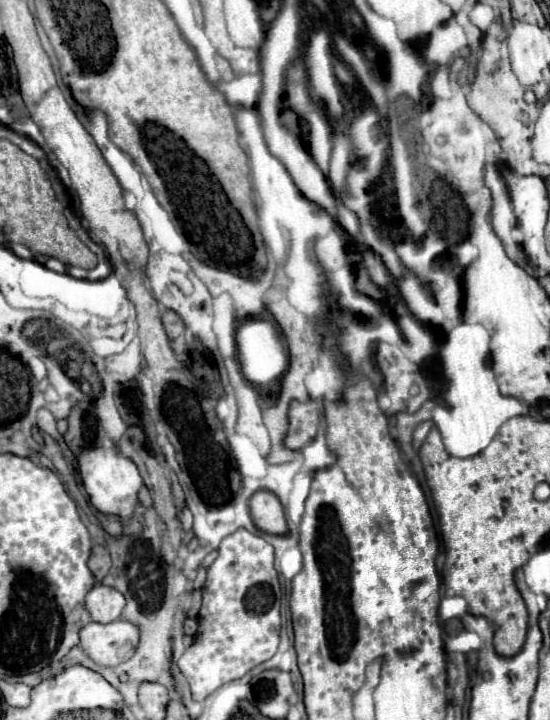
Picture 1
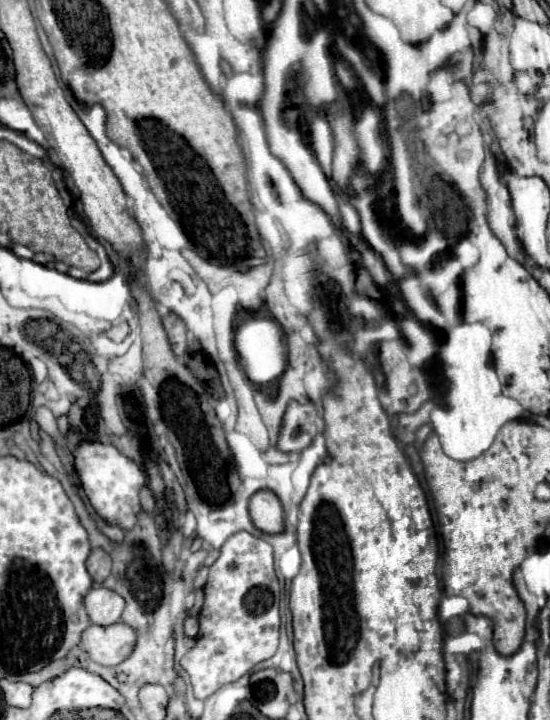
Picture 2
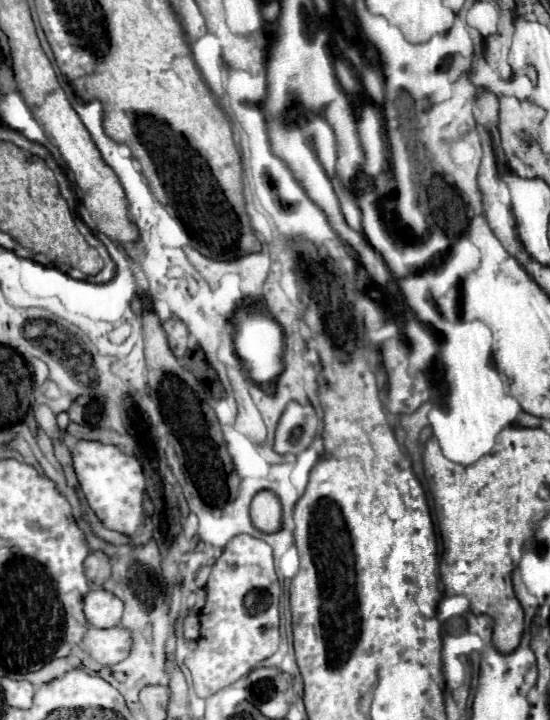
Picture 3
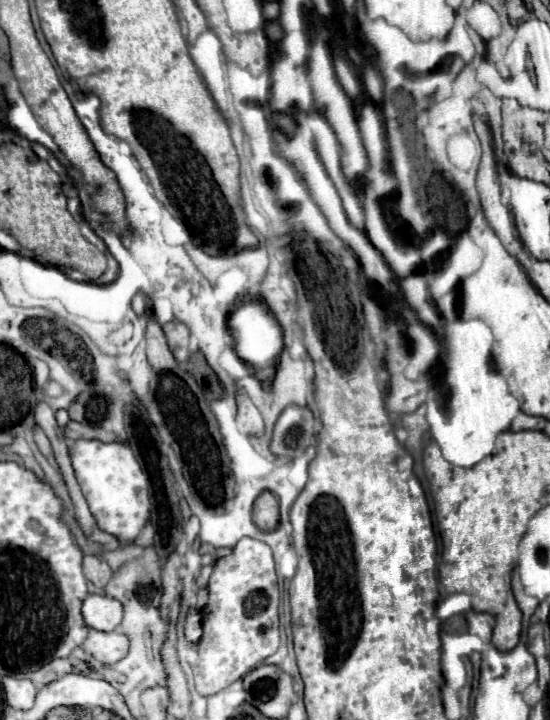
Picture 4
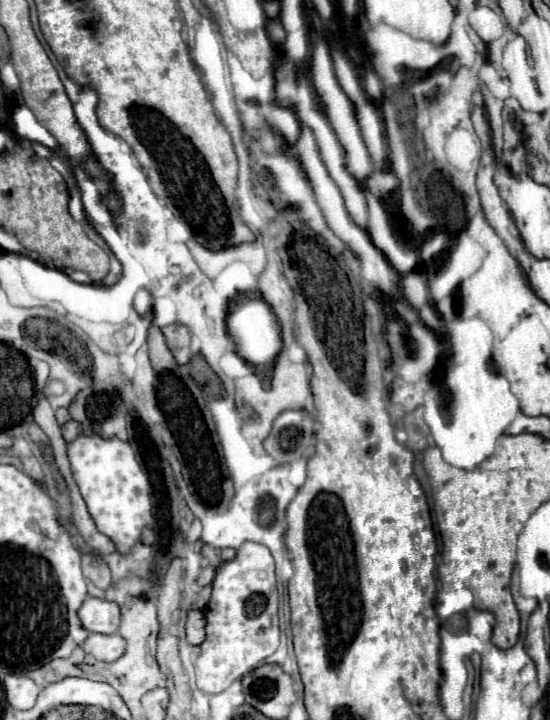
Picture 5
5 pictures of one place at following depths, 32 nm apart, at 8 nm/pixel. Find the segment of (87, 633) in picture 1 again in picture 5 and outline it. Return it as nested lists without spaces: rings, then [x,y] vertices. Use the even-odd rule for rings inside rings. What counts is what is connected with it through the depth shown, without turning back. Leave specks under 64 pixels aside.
[[[90,634],[88,640],[84,642],[84,650],[102,662],[114,662],[116,658],[120,658],[124,654],[124,648],[126,648],[124,640],[116,634],[114,636]]]

